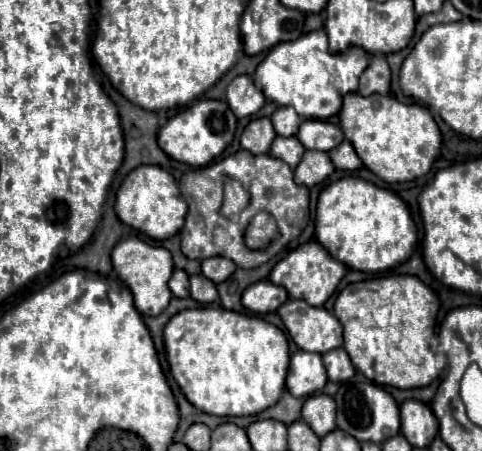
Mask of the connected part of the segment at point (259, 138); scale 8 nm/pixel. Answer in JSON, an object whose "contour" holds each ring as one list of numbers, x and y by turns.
{"contour":[[261,117,261,119,253,119,245,127,241,135,241,147,253,155,265,155,269,153,273,139,275,139,275,129,271,127,271,119]]}

